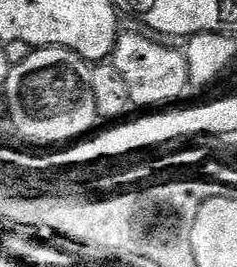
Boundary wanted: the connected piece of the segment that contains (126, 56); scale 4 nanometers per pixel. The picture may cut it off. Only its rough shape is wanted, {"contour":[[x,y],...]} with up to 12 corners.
{"contour":[[119,34],[112,62],[135,108],[162,109],[191,86],[186,56]]}

